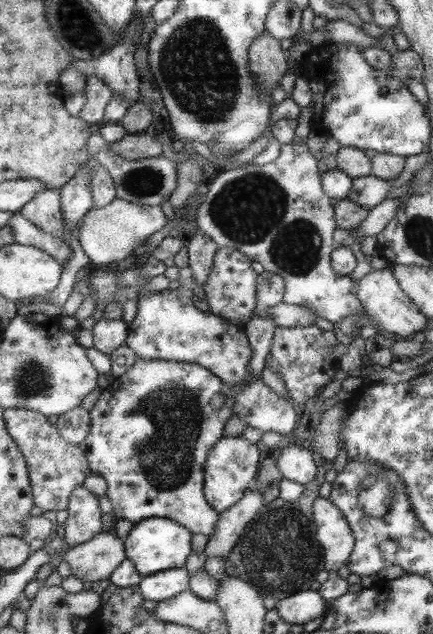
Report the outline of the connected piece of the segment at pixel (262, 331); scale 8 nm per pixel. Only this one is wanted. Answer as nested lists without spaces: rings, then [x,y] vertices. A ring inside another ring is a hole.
[[[266,315],[256,316],[248,321],[246,334],[249,336],[252,351],[254,351],[253,359],[250,363],[251,376],[260,377],[266,366],[266,360],[271,355],[274,345],[274,334],[277,333],[278,324]]]

